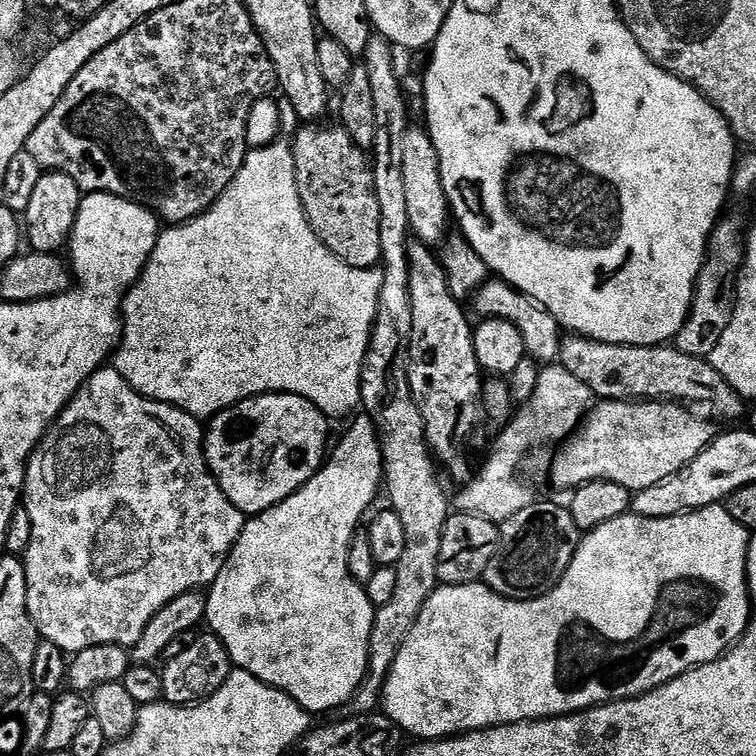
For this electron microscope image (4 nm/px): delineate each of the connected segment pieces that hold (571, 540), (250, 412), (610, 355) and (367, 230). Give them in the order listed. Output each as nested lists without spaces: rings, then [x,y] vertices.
[[[543,498],[527,504],[518,510],[518,514],[507,516],[499,529],[494,558],[490,558],[490,566],[486,566],[482,580],[507,600],[534,600],[552,591],[582,539],[582,533],[567,507],[563,503],[551,504]]]
[[[269,392],[267,396],[251,396],[207,421],[204,434],[204,456],[215,484],[226,494],[235,508],[251,518],[281,504],[294,494],[322,467],[326,460],[329,417],[306,398],[289,392]]]
[[[572,334],[561,339],[558,363],[600,400],[663,400],[685,406],[708,404],[711,419],[716,422],[740,420],[744,416],[744,397],[729,386],[711,362],[702,356],[682,354],[675,346],[603,344],[600,340]]]
[[[320,122],[309,123],[307,126],[301,127],[295,133],[297,136],[291,137],[290,140],[296,167],[298,194],[302,198],[304,213],[316,237],[338,259],[346,262],[352,268],[375,268],[380,264],[380,239],[378,238],[380,215],[378,214],[378,198],[374,190],[369,153],[357,146],[350,138],[348,131],[342,126],[323,128],[322,125],[323,123]]]

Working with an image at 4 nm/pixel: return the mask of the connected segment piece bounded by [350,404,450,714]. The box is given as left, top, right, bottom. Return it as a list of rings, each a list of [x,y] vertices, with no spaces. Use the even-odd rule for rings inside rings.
[[[410,404],[404,409],[402,422],[394,422],[392,426],[394,428],[388,428],[388,434],[379,432],[380,449],[384,459],[386,496],[388,492],[391,511],[398,514],[406,530],[406,550],[402,550],[402,558],[394,566],[396,585],[390,602],[376,608],[376,621],[372,624],[370,634],[368,669],[350,701],[350,708],[356,714],[372,714],[375,708],[377,711],[381,707],[384,683],[394,658],[408,637],[408,631],[414,626],[422,606],[438,587],[438,546],[442,546],[442,530],[450,515],[450,496],[444,493],[436,477],[438,468],[432,450],[428,447],[422,414],[418,414],[415,405]]]

